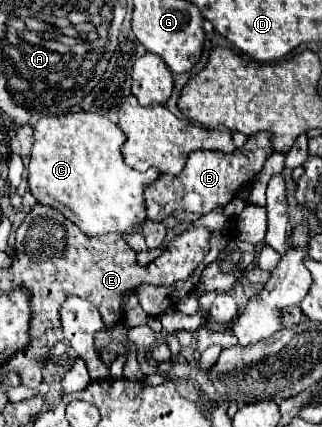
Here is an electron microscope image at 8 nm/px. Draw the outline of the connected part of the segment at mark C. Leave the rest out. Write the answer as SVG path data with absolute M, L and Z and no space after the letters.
M94 112L44 116L34 128L34 138L36 142L28 164L28 183L32 196L40 204L62 210L62 214L88 236L130 232L138 226L138 222L146 220L142 192L158 178L160 172L156 168L138 172L124 164L120 146L126 136L114 122Z

